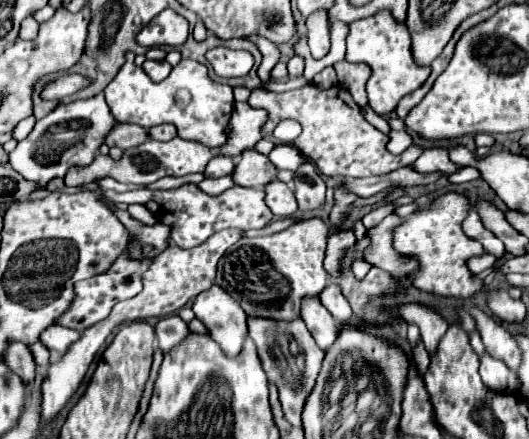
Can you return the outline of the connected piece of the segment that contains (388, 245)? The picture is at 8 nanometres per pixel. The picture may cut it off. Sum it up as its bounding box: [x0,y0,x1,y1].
[364,215,416,277]

